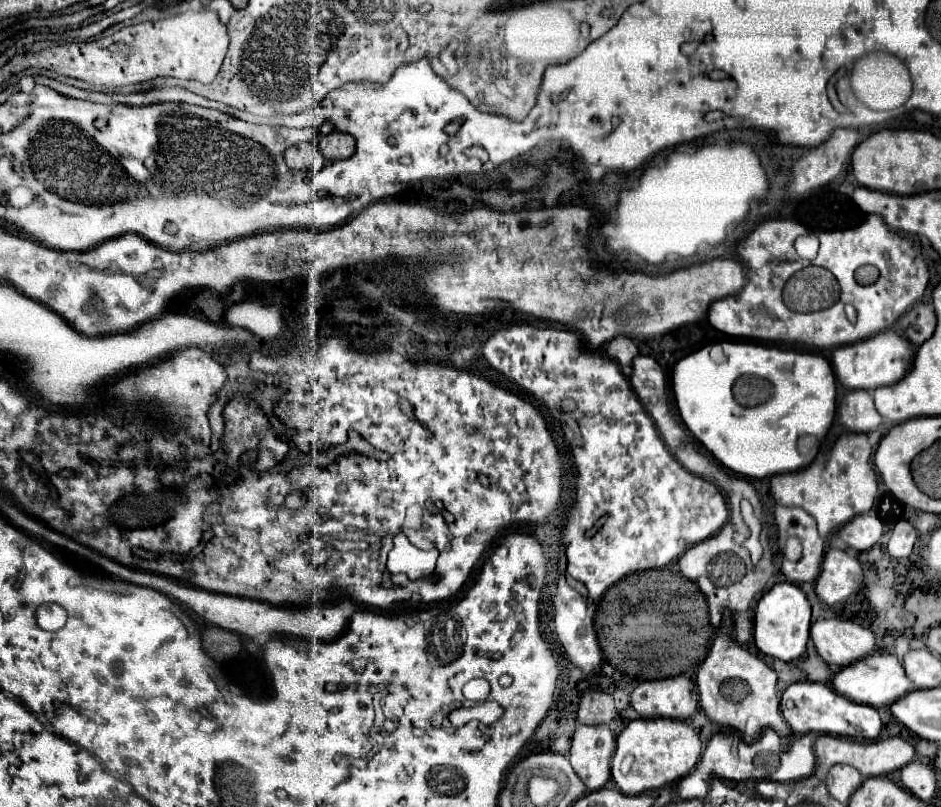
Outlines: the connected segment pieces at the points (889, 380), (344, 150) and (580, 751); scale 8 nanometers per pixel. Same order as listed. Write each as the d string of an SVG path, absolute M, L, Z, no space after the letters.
M883 331L879 335L873 335L871 339L865 339L847 347L837 347L833 351L831 365L841 385L849 389L873 391L877 387L893 385L899 379L903 379L903 375L911 369L913 359L915 359L915 349L911 347L911 343L907 343L907 339L903 339L895 331Z
M333 131L329 135L319 137L319 149L329 161L347 159L349 155L355 153L355 139L349 133Z
M577 725L569 761L589 791L603 789L607 785L613 753L615 737L607 725Z

